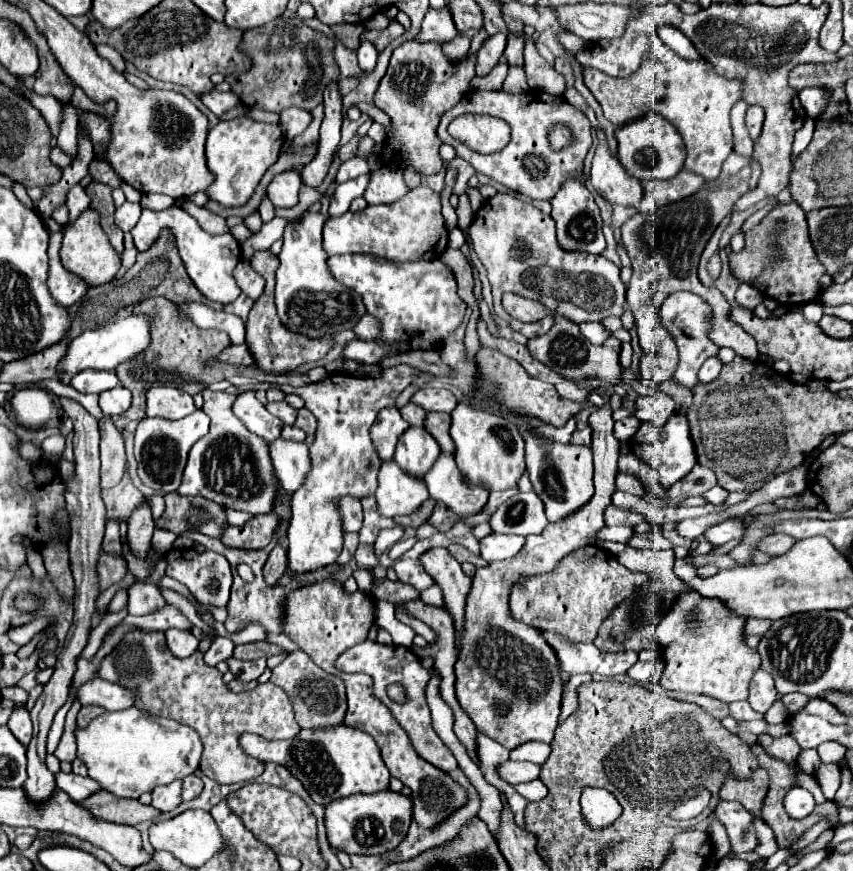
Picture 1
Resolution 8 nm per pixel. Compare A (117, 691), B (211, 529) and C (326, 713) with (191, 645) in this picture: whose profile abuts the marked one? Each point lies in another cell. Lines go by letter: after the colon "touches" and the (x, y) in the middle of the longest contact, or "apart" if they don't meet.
A: apart
B: apart
C: apart

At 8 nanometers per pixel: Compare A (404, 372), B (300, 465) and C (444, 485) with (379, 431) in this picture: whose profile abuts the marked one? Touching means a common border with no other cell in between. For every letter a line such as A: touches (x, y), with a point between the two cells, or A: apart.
A: touches (369, 430)
B: apart
C: apart

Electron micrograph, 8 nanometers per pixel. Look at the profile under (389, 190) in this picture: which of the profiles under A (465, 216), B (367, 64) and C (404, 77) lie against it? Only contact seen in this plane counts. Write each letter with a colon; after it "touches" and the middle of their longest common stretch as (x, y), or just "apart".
A: apart
B: apart
C: touches (391, 166)

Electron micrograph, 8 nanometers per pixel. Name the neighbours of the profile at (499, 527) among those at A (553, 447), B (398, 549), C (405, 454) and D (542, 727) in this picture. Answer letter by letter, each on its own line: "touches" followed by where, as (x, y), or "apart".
A: touches (543, 504)
B: apart
C: apart
D: touches (538, 534)

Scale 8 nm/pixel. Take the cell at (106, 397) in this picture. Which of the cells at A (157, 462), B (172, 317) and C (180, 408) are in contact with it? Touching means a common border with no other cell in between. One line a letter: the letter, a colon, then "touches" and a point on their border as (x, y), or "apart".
A: apart
B: touches (130, 400)
C: apart

